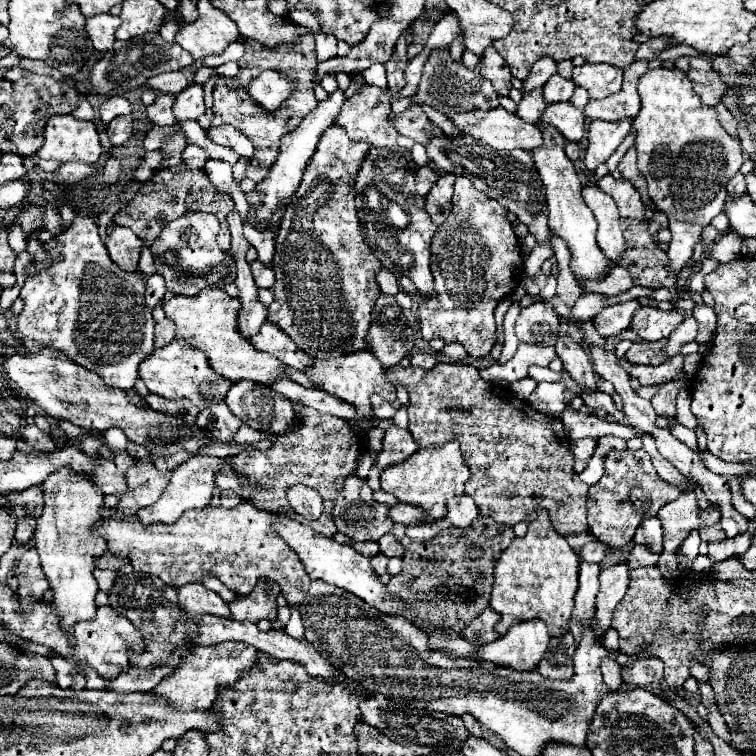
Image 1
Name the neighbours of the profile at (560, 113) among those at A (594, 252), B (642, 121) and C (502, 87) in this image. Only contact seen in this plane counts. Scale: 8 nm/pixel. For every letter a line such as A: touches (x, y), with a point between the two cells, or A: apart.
A: touches (556, 128)
B: apart
C: apart

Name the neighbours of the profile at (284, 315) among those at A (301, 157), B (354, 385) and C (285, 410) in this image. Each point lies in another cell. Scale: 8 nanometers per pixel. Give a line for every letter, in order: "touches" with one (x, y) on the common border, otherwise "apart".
A: touches (309, 161)
B: touches (341, 354)
C: apart

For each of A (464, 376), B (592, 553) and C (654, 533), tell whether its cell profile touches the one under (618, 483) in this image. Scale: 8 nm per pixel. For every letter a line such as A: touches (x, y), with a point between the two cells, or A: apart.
A: touches (586, 508)
B: touches (604, 542)
C: touches (640, 523)

